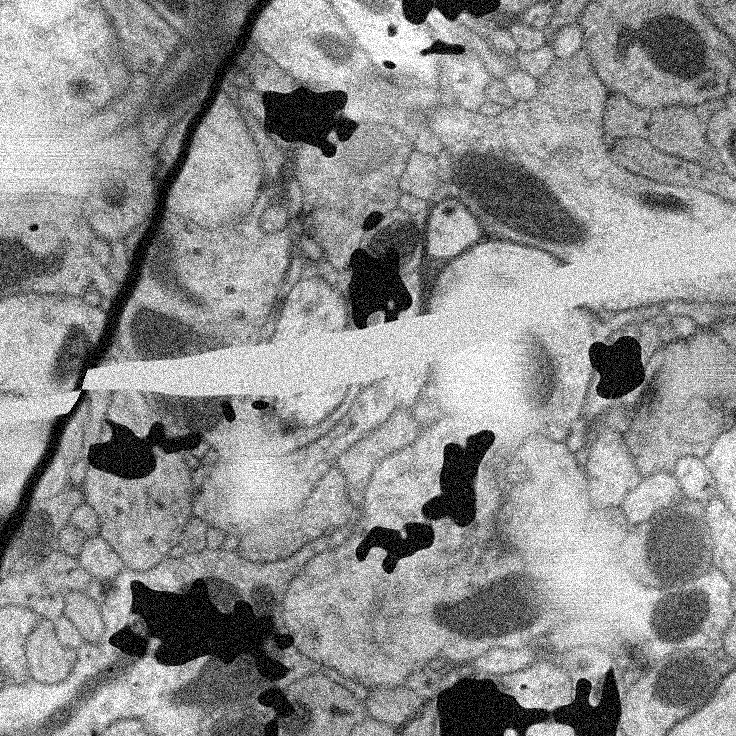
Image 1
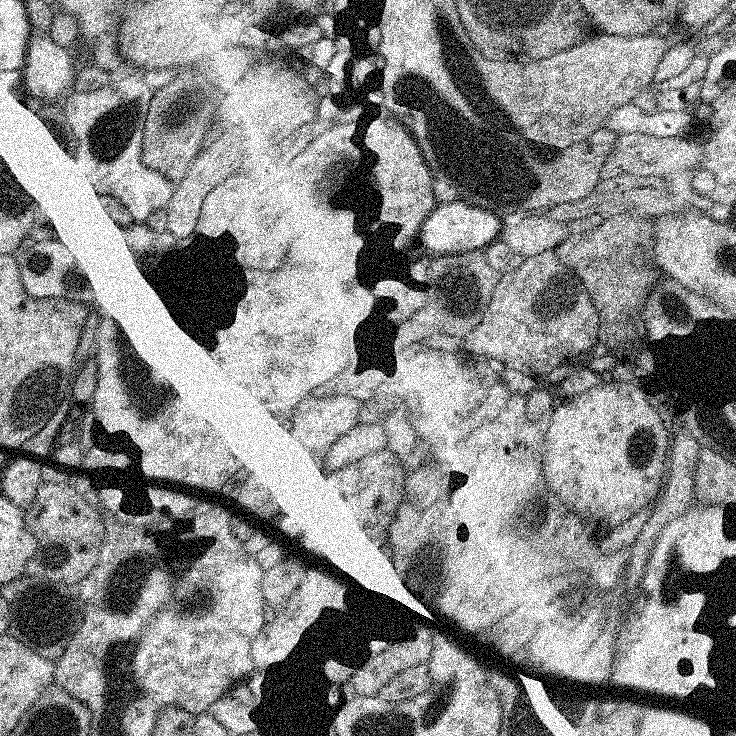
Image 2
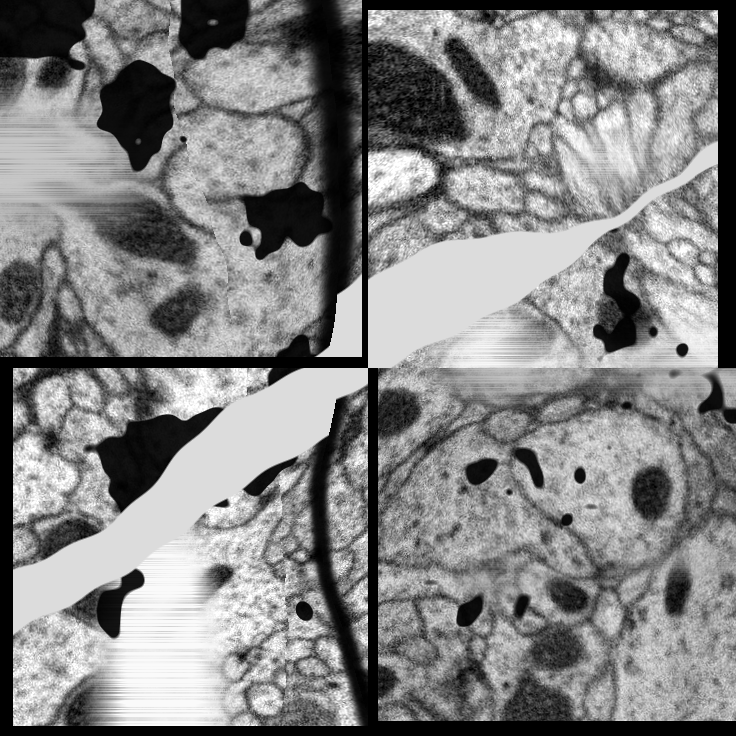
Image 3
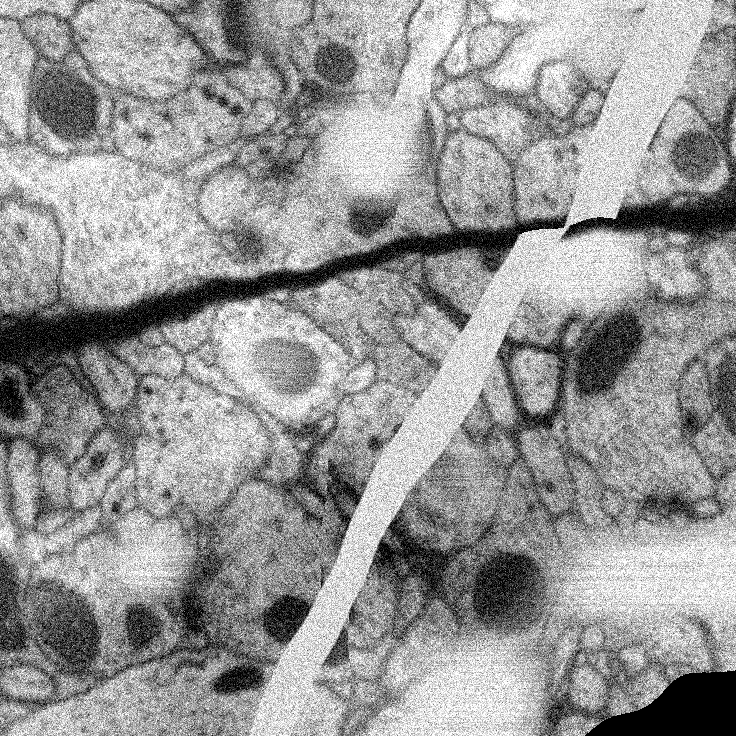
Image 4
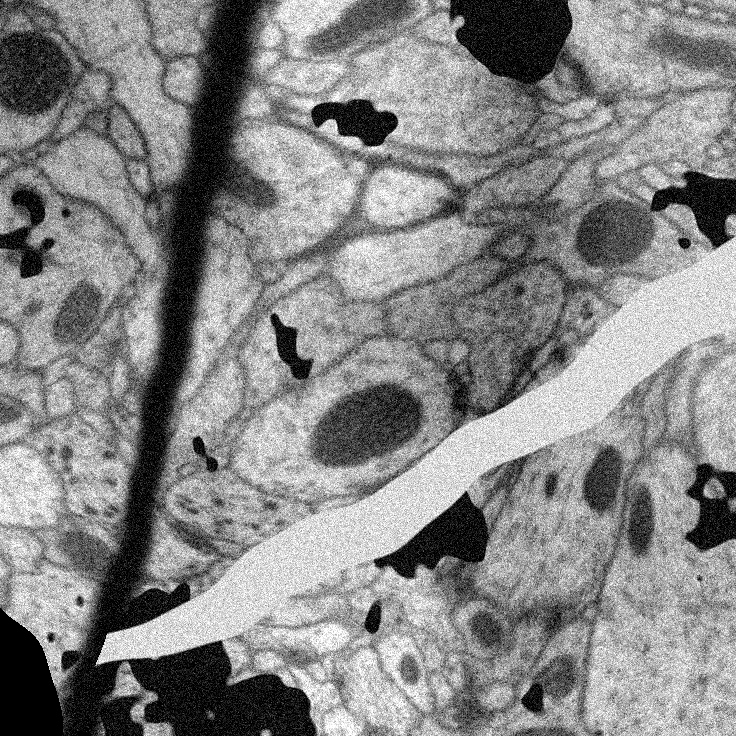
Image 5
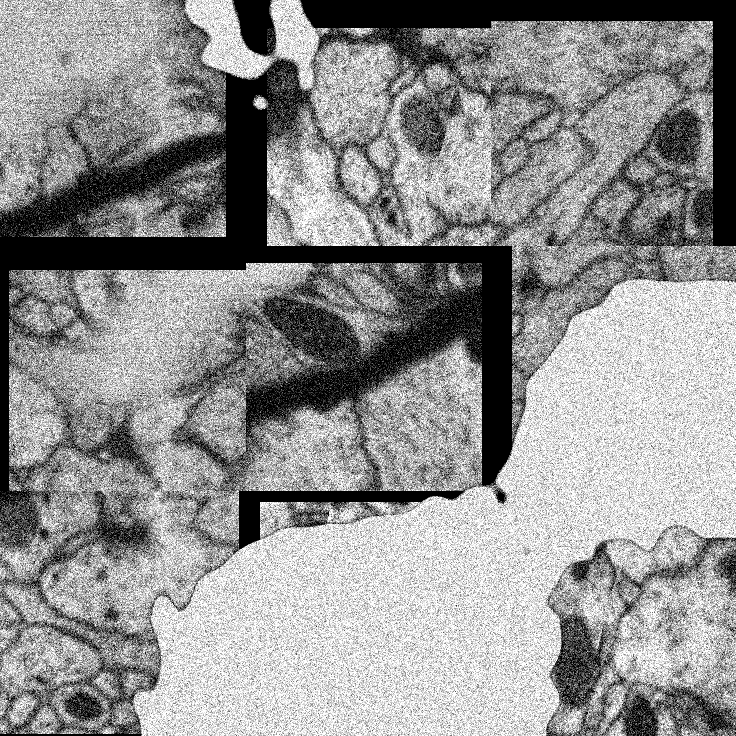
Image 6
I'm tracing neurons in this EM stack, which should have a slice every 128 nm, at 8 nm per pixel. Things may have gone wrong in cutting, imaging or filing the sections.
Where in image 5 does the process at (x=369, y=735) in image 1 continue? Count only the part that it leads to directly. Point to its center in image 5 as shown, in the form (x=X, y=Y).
(x=59, y=395)

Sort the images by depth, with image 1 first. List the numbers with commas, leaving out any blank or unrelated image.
1, 2, 3, 4, 5, 6

